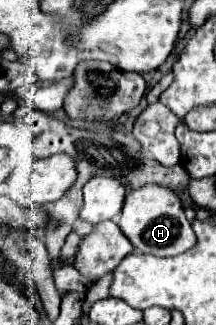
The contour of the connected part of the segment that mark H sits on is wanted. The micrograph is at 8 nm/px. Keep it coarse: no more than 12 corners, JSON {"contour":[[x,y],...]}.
{"contour":[[129,190],[119,228],[139,252],[177,256],[197,236],[179,194]]}

